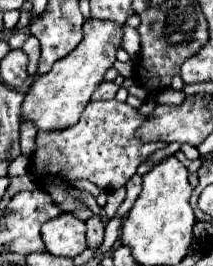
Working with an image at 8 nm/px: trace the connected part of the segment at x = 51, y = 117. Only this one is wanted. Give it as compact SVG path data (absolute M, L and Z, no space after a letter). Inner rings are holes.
M88 19L84 23L84 39L80 45L70 55L60 59L50 73L32 83L22 103L22 117L36 123L40 131L76 125L84 107L90 103L94 89L104 81L104 73L114 65L116 51L122 47L122 35L122 25L114 25L114 21Z

